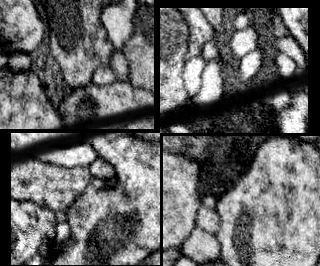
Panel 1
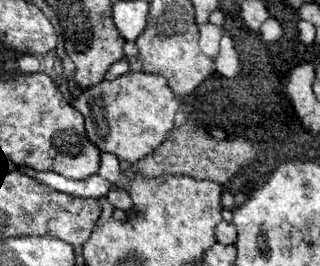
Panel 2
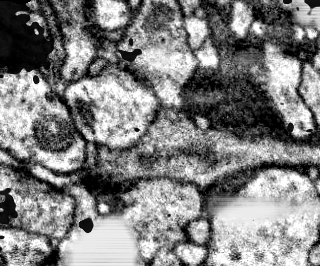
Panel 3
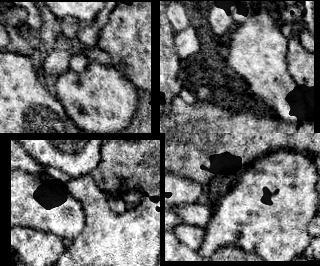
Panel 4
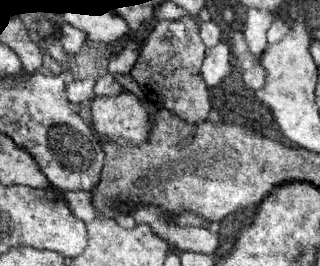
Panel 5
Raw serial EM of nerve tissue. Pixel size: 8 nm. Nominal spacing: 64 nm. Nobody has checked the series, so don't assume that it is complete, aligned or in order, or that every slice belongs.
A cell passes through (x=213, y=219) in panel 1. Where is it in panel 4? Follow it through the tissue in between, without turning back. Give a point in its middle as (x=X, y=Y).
(x=198, y=214)

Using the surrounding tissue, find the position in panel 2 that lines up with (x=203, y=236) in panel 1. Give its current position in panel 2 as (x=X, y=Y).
(x=226, y=248)

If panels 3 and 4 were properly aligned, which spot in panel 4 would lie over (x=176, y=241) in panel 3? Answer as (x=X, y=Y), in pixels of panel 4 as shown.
(x=181, y=225)

